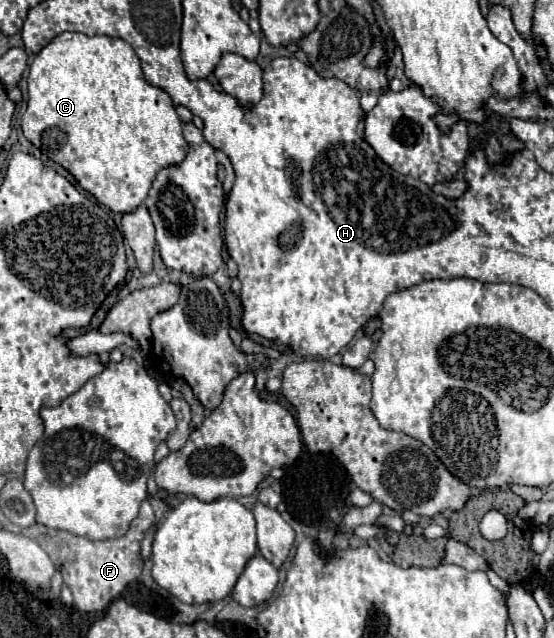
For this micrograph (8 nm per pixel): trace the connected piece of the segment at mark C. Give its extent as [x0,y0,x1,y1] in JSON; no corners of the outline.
[22,33,188,215]

